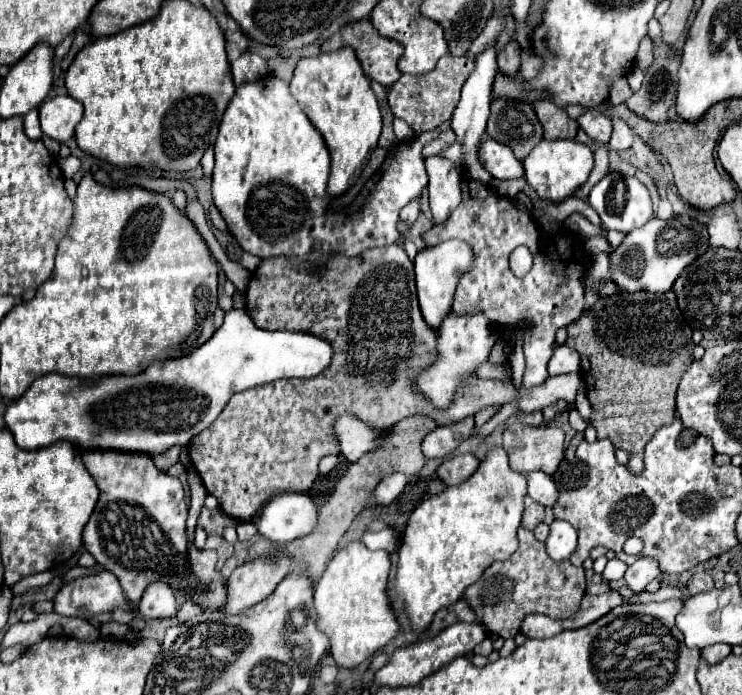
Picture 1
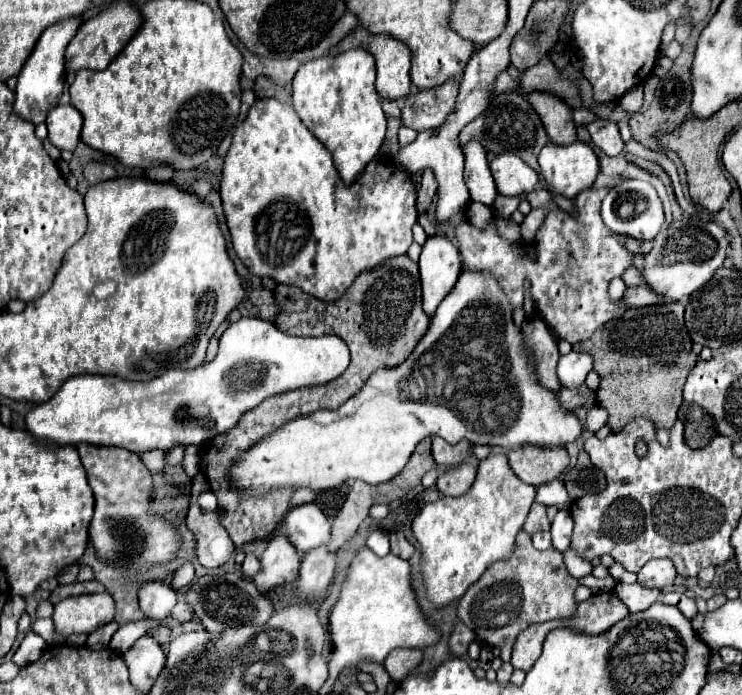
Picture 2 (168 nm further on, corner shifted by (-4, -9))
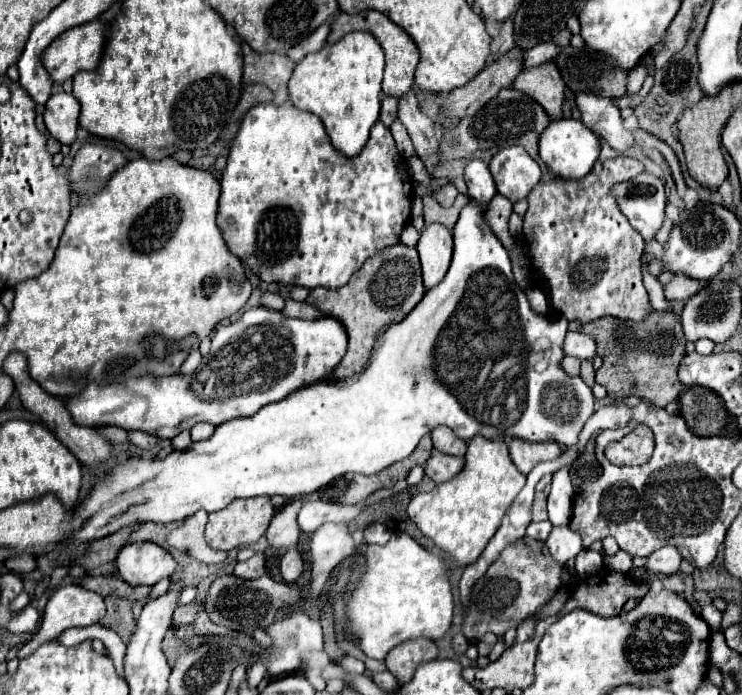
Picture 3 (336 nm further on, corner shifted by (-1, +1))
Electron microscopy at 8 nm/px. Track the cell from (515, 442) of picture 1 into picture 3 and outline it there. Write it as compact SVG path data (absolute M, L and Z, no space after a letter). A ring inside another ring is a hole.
M512 439L508 447L514 465L524 475L528 475L538 463L554 461L562 455L562 447L558 443L530 443L524 439Z

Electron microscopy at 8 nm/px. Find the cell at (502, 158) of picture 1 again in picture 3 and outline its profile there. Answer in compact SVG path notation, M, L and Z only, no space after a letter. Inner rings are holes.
M518 145L498 151L488 167L498 193L510 203L526 199L530 189L542 179L540 165L526 153L526 149Z

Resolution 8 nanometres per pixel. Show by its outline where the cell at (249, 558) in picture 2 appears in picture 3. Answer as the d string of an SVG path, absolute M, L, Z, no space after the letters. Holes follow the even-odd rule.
M256 553L252 559L242 561L242 563L236 563L234 575L236 577L242 577L242 579L256 579L256 577L260 577L260 575L266 573L264 561L266 561L264 553Z

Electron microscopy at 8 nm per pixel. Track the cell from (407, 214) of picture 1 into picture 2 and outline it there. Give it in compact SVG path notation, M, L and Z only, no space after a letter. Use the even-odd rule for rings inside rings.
M425 169L421 187L419 187L419 191L417 191L417 211L419 211L419 213L425 213L425 211L429 209L435 193L437 193L437 181L435 181L435 177L433 177L433 171Z

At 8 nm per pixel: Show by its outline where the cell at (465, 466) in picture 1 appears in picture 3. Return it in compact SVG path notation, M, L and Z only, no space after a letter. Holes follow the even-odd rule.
M434 449L432 457L426 461L424 465L424 475L430 477L436 483L444 483L448 479L452 479L456 473L460 473L460 469L464 467L464 459L462 457L454 457L454 455L446 455L446 453L438 453Z

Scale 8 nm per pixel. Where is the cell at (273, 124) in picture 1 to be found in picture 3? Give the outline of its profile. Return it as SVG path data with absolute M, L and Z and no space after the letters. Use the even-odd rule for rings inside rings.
M260 103L260 105L252 107L246 113L246 117L242 119L240 131L238 131L236 139L232 141L232 149L230 149L230 155L228 155L228 165L226 165L224 173L222 173L220 185L222 185L222 193L220 193L220 201L218 201L216 223L220 227L220 231L222 231L226 247L230 249L230 253L238 255L242 265L248 265L262 281L268 281L268 283L276 281L276 283L308 287L308 289L314 289L314 287L338 289L338 287L348 283L352 273L358 271L368 257L372 257L374 253L378 253L384 247L400 243L400 233L410 223L412 179L408 177L408 171L406 171L406 159L398 153L390 129L386 125L382 125L382 121L376 121L376 125L372 127L370 139L368 139L366 147L362 149L362 153L350 159L350 157L344 157L340 151L336 151L332 147L330 137L326 135L324 125L322 125L322 121L316 115L312 115L308 111L298 111L290 103L286 103L282 107L276 107L272 103Z

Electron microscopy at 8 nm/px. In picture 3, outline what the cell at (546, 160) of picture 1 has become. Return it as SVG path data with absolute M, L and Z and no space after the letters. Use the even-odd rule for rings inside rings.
M556 119L552 121L540 137L540 159L552 169L556 177L562 179L582 179L590 173L600 153L600 139L578 119Z

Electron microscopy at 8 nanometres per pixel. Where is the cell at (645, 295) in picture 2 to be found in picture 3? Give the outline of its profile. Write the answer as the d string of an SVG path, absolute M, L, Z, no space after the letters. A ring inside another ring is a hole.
M674 275L674 279L664 287L664 295L666 295L668 301L672 301L672 299L688 301L690 297L694 297L694 293L698 293L698 289L702 289L702 285L706 285L706 283L694 281L692 277Z

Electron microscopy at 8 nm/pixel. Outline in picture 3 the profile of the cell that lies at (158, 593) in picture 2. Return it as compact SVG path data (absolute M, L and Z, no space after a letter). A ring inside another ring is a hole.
M152 541L128 543L116 557L116 571L120 579L130 585L156 585L160 579L170 577L178 567L176 559Z

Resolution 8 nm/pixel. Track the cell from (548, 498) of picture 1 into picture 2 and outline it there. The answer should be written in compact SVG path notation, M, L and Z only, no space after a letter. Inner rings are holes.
M551 481L551 483L539 485L535 501L545 505L545 507L557 507L557 509L571 505L567 489L565 489L565 485L561 481Z

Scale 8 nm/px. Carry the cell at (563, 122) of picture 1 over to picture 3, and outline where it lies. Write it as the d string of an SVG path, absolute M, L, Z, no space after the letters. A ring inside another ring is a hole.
M552 61L542 63L534 69L524 69L514 79L514 89L536 99L552 119L562 117L564 81L562 75L558 73L558 67L552 65Z

